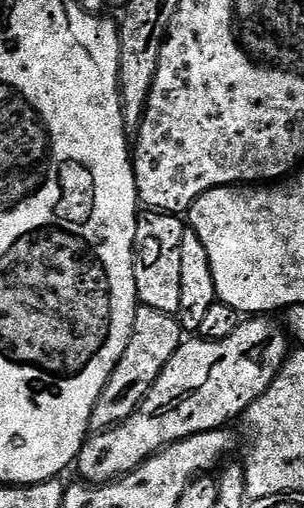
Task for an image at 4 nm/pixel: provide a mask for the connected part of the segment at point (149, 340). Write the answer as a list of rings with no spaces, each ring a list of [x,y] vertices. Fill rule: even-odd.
[[[139,305],[136,309],[136,317],[132,321],[132,337],[116,369],[112,369],[112,377],[107,381],[106,388],[100,393],[92,409],[91,428],[95,432],[107,431],[110,427],[117,427],[119,423],[132,417],[148,397],[160,373],[164,373],[164,365],[172,361],[176,349],[180,349],[183,341],[184,332],[175,316],[160,313],[160,309]]]

